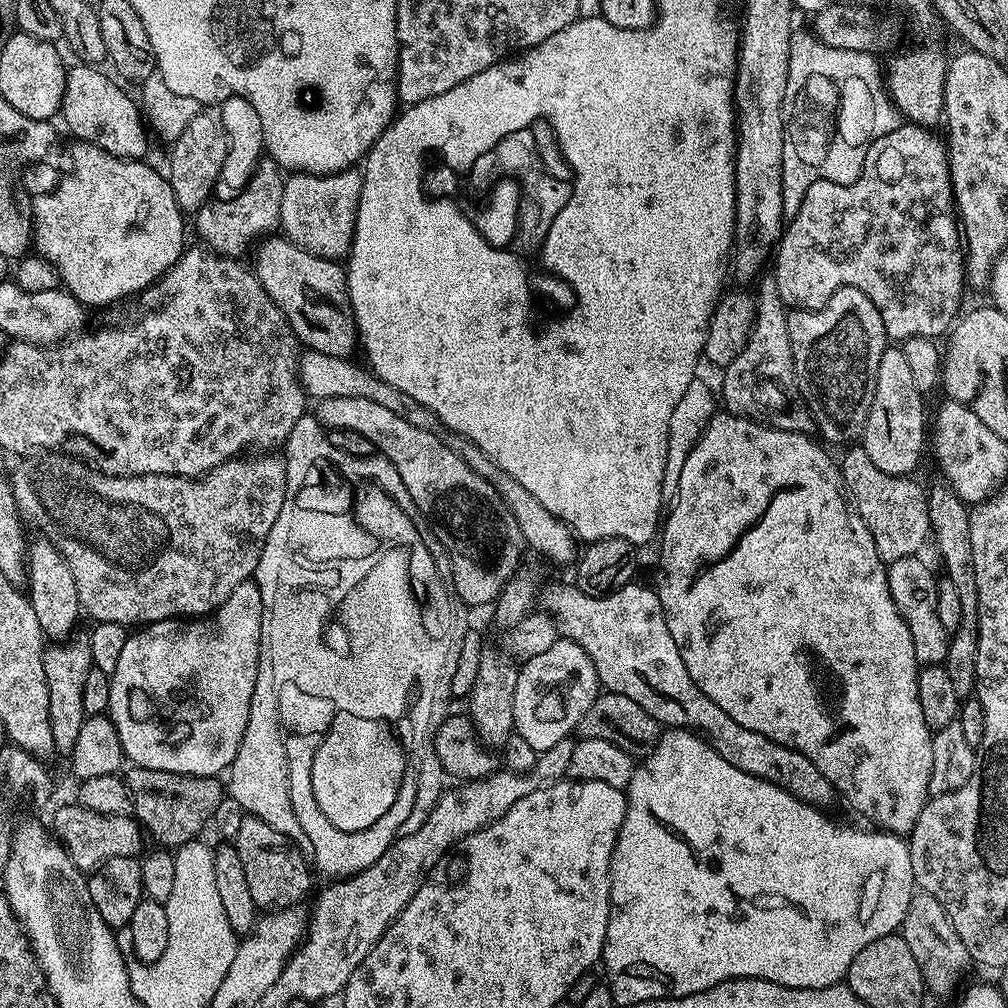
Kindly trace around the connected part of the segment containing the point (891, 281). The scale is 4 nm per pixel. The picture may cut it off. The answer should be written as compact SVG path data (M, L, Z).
M907 122L901 123L899 128L895 128L890 134L878 138L869 146L866 162L860 171L860 177L854 183L835 184L829 180L813 179L811 181L812 185L809 183L803 189L802 195L798 200L800 205L797 206L796 213L793 216L791 213L778 249L774 254L774 264L776 260L776 273L774 273L776 289L785 306L792 310L820 308L839 288L857 288L865 292L870 298L870 302L874 302L874 306L878 306L884 323L884 335L889 341L903 342L915 336L940 338L940 335L943 337L955 325L962 312L960 299L964 296L964 288L966 289L966 277L964 274L965 249L962 247L962 233L958 227L952 203L948 150L945 141L941 137L939 140L938 137L931 136L932 134L929 129L921 128L919 125Z

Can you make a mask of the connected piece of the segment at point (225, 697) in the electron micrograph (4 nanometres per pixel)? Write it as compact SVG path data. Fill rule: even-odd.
M255 579L242 582L242 586L234 586L234 594L226 598L216 607L215 612L207 618L188 618L175 620L159 620L141 627L129 635L128 641L118 657L118 664L110 676L110 702L107 717L112 721L118 734L118 742L124 751L124 759L129 765L146 770L166 770L179 776L214 776L227 773L234 762L234 754L238 754L238 746L242 742L242 734L246 730L246 718L250 716L250 698L254 698L254 682L258 678L258 670L262 665L262 594L258 590Z

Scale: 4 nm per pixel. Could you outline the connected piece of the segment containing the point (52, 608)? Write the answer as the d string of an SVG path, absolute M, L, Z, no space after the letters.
M36 538L36 541L33 539L29 543L26 595L30 606L34 608L41 630L49 641L64 642L75 633L72 631L82 617L78 586L66 558L62 558L60 551L49 540Z

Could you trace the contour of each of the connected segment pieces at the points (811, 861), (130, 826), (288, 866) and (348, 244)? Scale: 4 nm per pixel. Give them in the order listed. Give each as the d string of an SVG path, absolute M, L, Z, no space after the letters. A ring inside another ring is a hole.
M668 730L668 731L665 731L665 732L664 732L664 733L663 733L663 735L661 735L661 738L660 738L660 740L659 740L659 741L658 741L658 743L657 743L657 745L656 745L656 746L655 746L655 748L653 748L653 749L651 749L651 751L649 751L649 752L648 752L648 753L647 753L647 755L645 755L645 756L644 756L644 757L643 757L643 759L645 759L645 760L644 760L644 765L642 765L642 766L641 766L641 768L640 768L640 765L639 765L639 767L637 767L637 768L636 768L636 769L635 769L635 771L633 771L633 774L632 774L632 778L631 778L631 780L630 780L630 782L629 782L629 783L628 783L628 786L627 786L627 789L626 789L626 795L627 795L627 798L628 798L628 805L627 805L627 806L626 806L626 818L625 818L625 819L624 819L624 821L623 821L623 822L622 822L622 830L621 830L621 831L620 831L620 833L619 833L619 834L618 834L618 838L617 838L617 839L616 839L616 845L615 845L615 846L614 846L614 854L613 854L613 855L612 855L612 913L611 913L611 914L610 914L610 918L609 918L609 919L608 919L608 929L607 929L607 930L606 930L606 942L605 942L605 943L604 943L604 955L603 955L603 957L602 957L602 968L603 968L603 971L604 971L604 972L605 972L605 973L606 973L606 980L607 980L607 983L608 983L608 984L609 984L609 985L610 985L610 987L611 987L611 990L612 990L612 998L613 998L613 1001L615 1001L615 1003L616 1003L616 1004L617 1004L617 1005L620 1005L620 1004L636 1004L636 1006L643 1006L643 1005L644 1005L644 1003L645 1003L645 1002L646 1002L646 1001L647 1001L647 1000L671 1000L671 999L673 999L673 1000L681 1000L681 998L682 998L682 997L684 997L684 996L689 996L689 995L690 995L690 994L698 994L698 993L699 993L699 992L701 992L701 991L702 991L702 990L710 990L710 989L711 989L711 988L713 988L713 987L714 987L714 986L718 986L718 985L719 985L719 984L721 984L721 983L722 983L722 982L726 982L726 981L727 981L727 980L745 980L745 979L746 979L746 978L754 978L754 979L755 979L755 980L765 980L765 981L766 981L766 982L778 982L778 986L790 986L790 987L791 987L791 988L829 988L829 987L830 987L830 986L834 986L834 985L835 985L835 984L838 984L838 983L841 983L841 981L843 981L843 980L844 980L844 979L845 979L845 977L847 977L847 974L848 974L848 971L849 971L849 970L850 970L850 962L854 962L854 958L858 958L858 954L862 954L862 950L866 950L866 946L870 946L870 942L878 942L878 938L886 938L886 937L887 937L887 936L891 936L891 935L893 935L893 933L895 933L895 932L896 932L896 931L897 931L897 929L899 929L899 928L900 928L900 927L901 927L901 925L903 925L903 922L904 922L904 919L905 919L905 918L906 918L906 910L910 910L910 902L911 902L911 901L912 901L912 897L913 897L913 895L914 895L914 885L915 885L915 883L916 883L916 879L915 879L915 878L914 878L914 874L913 874L913 873L912 873L912 867L911 867L911 866L910 866L910 850L909 850L909 849L908 849L908 842L907 842L907 839L904 839L904 838L901 838L901 837L900 837L900 836L899 836L899 835L897 835L897 833L895 833L895 832L885 832L885 831L883 831L883 830L872 830L872 831L876 831L876 832L867 832L867 830L866 830L866 829L864 829L864 828L855 828L855 826L854 826L854 825L852 825L852 824L835 824L835 822L834 822L834 821L832 821L832 820L831 820L831 818L830 818L830 817L828 817L828 816L827 816L827 814L826 814L826 813L824 813L824 812L827 812L827 811L824 811L824 810L821 810L821 809L820 809L820 808L819 808L819 807L817 807L817 805L815 805L815 804L808 804L808 803L807 803L807 802L805 802L805 801L804 801L804 800L800 800L800 799L799 799L799 797L797 797L797 796L795 796L795 795L794 795L794 794L790 794L790 793L789 793L789 792L788 792L788 791L786 791L786 789L785 789L785 788L779 788L779 787L778 787L778 786L777 786L777 785L776 785L776 784L771 784L771 783L770 783L770 782L766 782L766 781L765 781L765 780L763 780L763 779L762 779L762 778L758 778L758 777L757 777L757 776L751 776L751 775L750 775L750 774L746 774L746 773L745 773L745 772L743 772L743 771L742 771L742 770L738 770L738 766L730 766L730 762L726 762L726 758L722 758L722 754L718 754L718 753L717 753L717 752L716 752L716 751L715 751L715 750L714 750L714 749L712 749L712 748L711 748L711 747L710 747L710 746L709 746L709 744L708 744L708 742L707 742L707 740L705 740L705 739L703 739L703 738L701 738L701 737L699 737L699 736L697 736L697 735L696 735L696 733L694 733L694 732L689 732L689 731L687 731L687 730Z
M75 802L64 804L52 816L51 831L55 839L64 845L68 856L72 860L73 869L91 874L104 865L106 861L115 856L139 857L145 851L145 833L139 823L131 815L103 816L81 808Z
M245 815L243 819L236 828L234 847L238 858L242 858L242 867L246 870L246 886L250 886L250 894L254 897L257 909L279 910L299 905L300 899L308 891L313 891L313 873L305 853L303 856L292 845L295 843L289 837L278 834L258 817Z
M353 166L341 172L319 176L309 172L291 173L282 190L282 214L280 228L283 235L298 246L310 250L327 260L339 261L347 257L352 248L352 235L362 194L363 171Z

